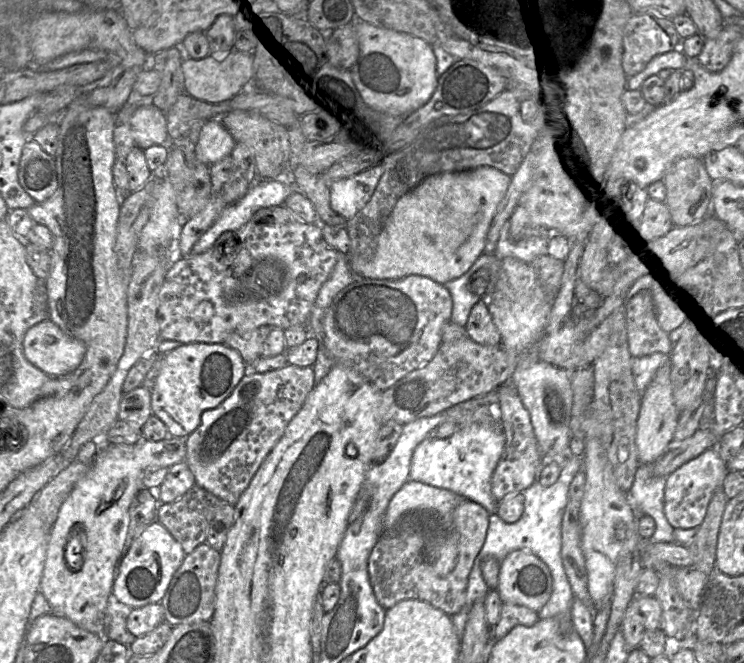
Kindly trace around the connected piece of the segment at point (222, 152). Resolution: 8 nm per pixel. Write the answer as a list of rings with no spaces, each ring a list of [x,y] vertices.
[[[209,119],[201,129],[195,154],[200,163],[210,166],[231,156],[235,144],[232,135],[218,119]]]

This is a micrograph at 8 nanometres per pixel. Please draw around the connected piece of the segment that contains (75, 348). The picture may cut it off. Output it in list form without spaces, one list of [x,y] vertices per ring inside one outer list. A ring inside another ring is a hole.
[[[50,319],[32,326],[26,332],[22,345],[26,359],[54,378],[74,371],[86,353],[82,341],[66,334]]]

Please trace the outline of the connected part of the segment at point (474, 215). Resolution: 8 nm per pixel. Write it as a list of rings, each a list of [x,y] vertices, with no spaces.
[[[491,167],[426,177],[396,203],[379,235],[373,260],[359,276],[376,280],[397,280],[407,276],[420,276],[440,285],[458,279],[483,253],[492,219],[506,193],[509,182],[510,176]]]

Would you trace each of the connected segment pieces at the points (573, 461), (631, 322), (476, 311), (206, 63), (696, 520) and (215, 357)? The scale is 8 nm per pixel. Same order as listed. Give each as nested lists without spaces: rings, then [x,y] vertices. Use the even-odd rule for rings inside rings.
[[[569,458],[561,470],[557,481],[550,487],[542,486],[538,480],[522,493],[524,512],[514,523],[505,523],[497,514],[489,514],[489,524],[484,544],[476,556],[469,573],[466,589],[466,602],[461,611],[452,617],[456,633],[460,639],[464,634],[469,611],[477,600],[484,599],[490,591],[481,573],[481,563],[485,558],[493,557],[501,562],[514,550],[528,550],[539,557],[548,567],[552,577],[552,593],[547,603],[537,612],[539,618],[550,618],[559,615],[570,615],[574,600],[569,580],[566,576],[561,558],[562,534],[561,525],[565,507],[568,502],[569,486],[575,475],[582,470],[582,458]]]
[[[648,291],[634,295],[625,305],[626,345],[633,359],[661,353],[669,355],[669,336],[660,329],[653,301]]]
[[[479,300],[472,308],[464,328],[467,336],[475,343],[487,347],[500,344],[500,334],[492,321],[485,301]]]
[[[229,51],[217,56],[209,54],[198,60],[184,58],[181,69],[183,92],[208,103],[219,103],[231,99],[244,91],[248,83],[253,80],[253,58],[250,52]]]
[[[714,447],[667,476],[664,513],[673,529],[699,528],[705,518],[712,496],[718,489],[723,489],[723,482],[727,474],[728,468],[720,458],[717,447]]]
[[[183,344],[163,356],[160,374],[151,391],[152,414],[166,425],[169,436],[187,438],[200,425],[203,412],[218,407],[249,371],[250,367],[245,364],[240,354],[225,344]]]

